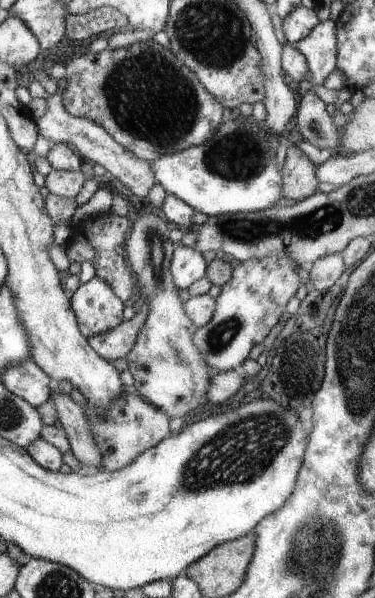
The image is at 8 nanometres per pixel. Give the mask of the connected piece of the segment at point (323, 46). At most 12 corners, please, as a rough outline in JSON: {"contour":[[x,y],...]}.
{"contour":[[319,22],[306,49],[310,82],[298,82],[301,95],[322,85],[336,69],[335,22]]}

